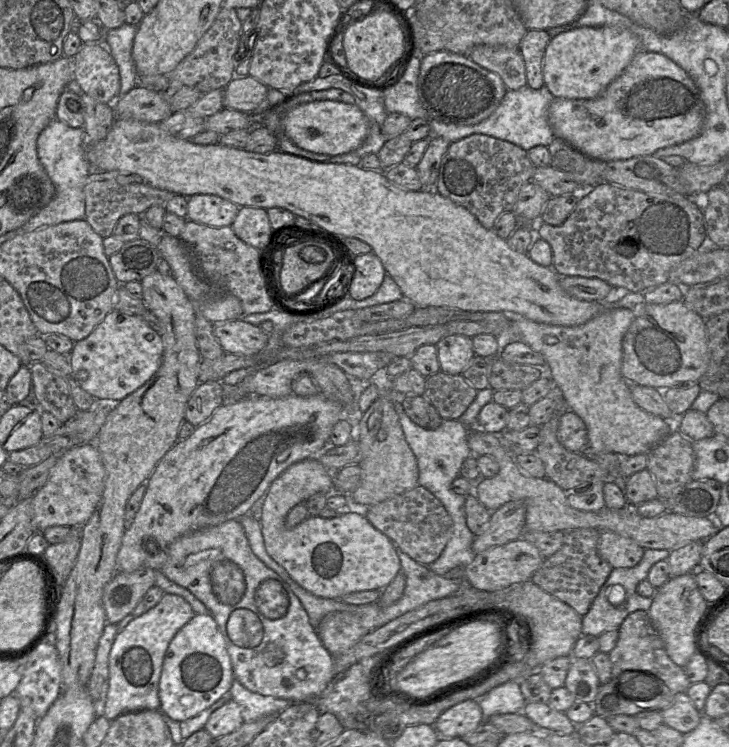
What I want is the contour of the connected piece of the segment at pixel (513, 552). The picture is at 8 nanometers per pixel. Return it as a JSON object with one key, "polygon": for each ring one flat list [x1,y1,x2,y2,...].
{"polygon":[[520,537,475,555,474,560,466,567,465,580,477,590,499,591,531,579,544,560,545,558,534,544]]}

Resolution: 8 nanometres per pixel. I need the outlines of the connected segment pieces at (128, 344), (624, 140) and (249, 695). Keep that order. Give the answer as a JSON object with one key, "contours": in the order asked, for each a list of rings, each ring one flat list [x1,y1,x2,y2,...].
{"contours":[[[112,310,89,336,74,343,69,354,71,376,99,404,116,404,155,375,163,352,161,335,141,316]],[[639,50,628,66,607,88,592,99,555,98,548,107,548,120,554,135,589,158,608,162,653,155,658,149,696,137,706,119,706,108,692,78,664,54]],[[237,679,233,680,229,695,238,703,244,722,252,722,266,716,276,716,291,703,284,698,253,692]]]}

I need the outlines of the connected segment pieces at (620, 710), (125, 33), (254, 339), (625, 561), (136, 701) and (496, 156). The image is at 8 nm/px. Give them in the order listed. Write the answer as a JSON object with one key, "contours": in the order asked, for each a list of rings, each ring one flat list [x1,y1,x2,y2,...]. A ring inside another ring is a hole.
{"contours":[[[637,610,637,611,632,612,624,619,624,621,622,622,620,627,618,628,618,632,619,632,618,641,617,641,615,647,608,653,609,659,611,662,611,672,612,672,611,678,606,684,600,685,597,696,592,704,593,708,594,708,594,713,603,717,603,718,610,718,610,717,615,716,615,715,635,716,638,713,641,713,644,711,650,711,650,710,662,711,663,709,669,707,673,703,675,696,678,693,686,692,687,688,689,687,689,685,691,683,690,683,690,681,689,681,689,679,684,671,684,668,675,664,671,660,669,655,667,654,664,642,663,642,660,634,658,633,658,631,653,626,653,623,649,617,649,612,644,611,644,610]],[[123,24,116,29,104,30,104,44,115,59,120,72,120,96,137,86,137,70,132,57,136,25]],[[236,319,215,324,215,336,225,353,255,356,268,345,269,335,260,326]],[[600,530,598,553,613,568,630,568,642,559,645,549,630,538]],[[164,593,154,607,135,617,118,632,109,655,109,689,104,713,107,719,113,721,131,711,160,710,159,682,166,650,176,633,194,614,182,596]],[[472,134,450,143,444,155,434,190,471,212,486,229,493,229,497,218,506,211,513,211,523,185,530,182,535,166,527,151,521,147,485,134]]]}

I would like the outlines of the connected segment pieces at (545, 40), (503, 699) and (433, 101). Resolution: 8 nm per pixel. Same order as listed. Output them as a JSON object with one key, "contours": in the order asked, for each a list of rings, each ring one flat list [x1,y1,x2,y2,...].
{"contours":[[[528,29,519,46,525,62,527,86,532,89,540,89,544,85,543,58,550,39,546,30]],[[509,681,499,685,479,701,484,721,498,714,524,714,526,703,519,681]],[[438,51,421,57,418,94,429,119,462,126,480,123,496,110,508,90,498,74,481,67,468,55]]]}

